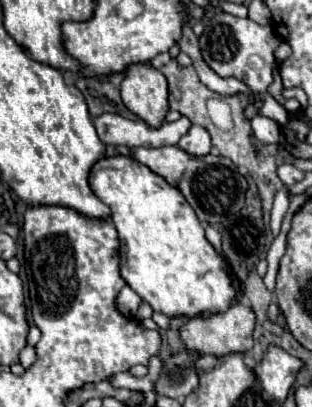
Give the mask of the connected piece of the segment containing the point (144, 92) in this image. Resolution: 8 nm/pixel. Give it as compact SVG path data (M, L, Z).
M132 64L120 86L122 102L150 128L160 128L168 114L168 84L150 64Z

